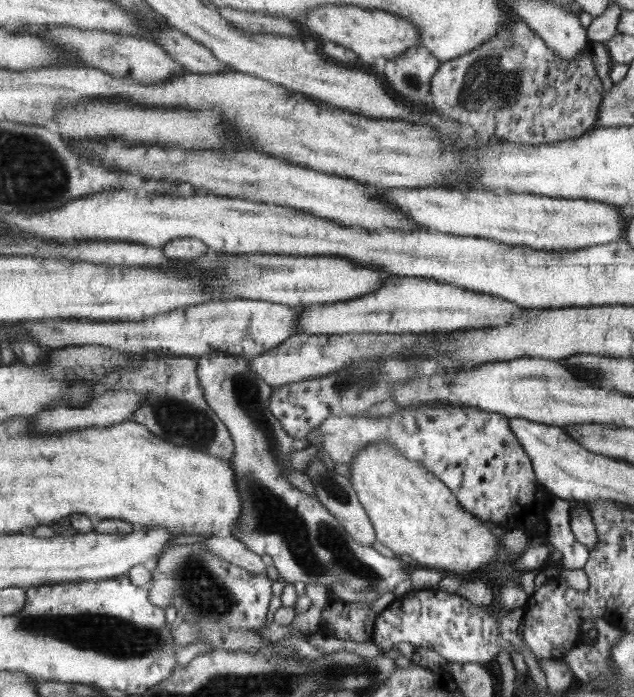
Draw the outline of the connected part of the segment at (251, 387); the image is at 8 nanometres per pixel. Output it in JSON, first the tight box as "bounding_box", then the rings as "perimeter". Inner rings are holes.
{"bounding_box":[197,351,410,595],"perimeter":[[[214,351],[198,359],[197,377],[205,399],[215,415],[227,426],[235,444],[231,466],[236,471],[237,487],[241,492],[242,512],[237,526],[231,535],[238,538],[250,552],[267,554],[274,561],[279,577],[286,582],[323,584],[331,591],[336,583],[348,584],[356,592],[375,591],[380,595],[393,593],[400,582],[410,579],[397,558],[386,558],[374,548],[362,546],[348,534],[341,523],[330,514],[329,509],[315,497],[289,482],[285,468],[292,467],[289,461],[291,452],[306,449],[310,442],[294,438],[283,429],[281,422],[273,415],[271,404],[272,387],[256,374],[249,361],[242,356]]]}

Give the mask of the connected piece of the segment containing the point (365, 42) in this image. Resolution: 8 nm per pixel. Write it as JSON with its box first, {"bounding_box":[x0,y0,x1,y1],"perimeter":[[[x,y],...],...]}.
{"bounding_box":[306,4,421,66],"perimeter":[[[330,4],[319,5],[308,12],[306,26],[321,36],[324,42],[330,41],[355,52],[363,64],[373,66],[378,58],[394,60],[413,47],[420,46],[421,30],[408,19],[378,9],[365,9],[358,5]]]}

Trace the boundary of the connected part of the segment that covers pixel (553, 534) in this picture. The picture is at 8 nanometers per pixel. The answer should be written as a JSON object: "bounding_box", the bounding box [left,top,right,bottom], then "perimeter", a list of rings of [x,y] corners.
{"bounding_box":[544,496,589,570],"perimeter":[[[554,496],[547,499],[544,517],[549,532],[547,542],[562,553],[559,567],[566,570],[583,569],[589,558],[589,550],[580,544],[570,528],[569,508],[571,502]]]}

